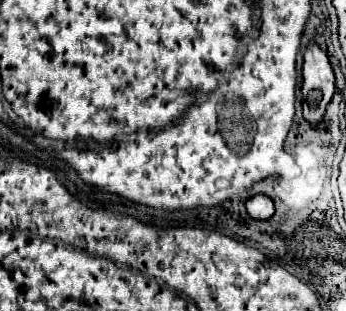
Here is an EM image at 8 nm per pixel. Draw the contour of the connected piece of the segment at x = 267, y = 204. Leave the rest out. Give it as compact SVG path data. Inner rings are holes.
M253 195L247 199L247 213L253 219L269 219L275 213L273 201L267 195Z

